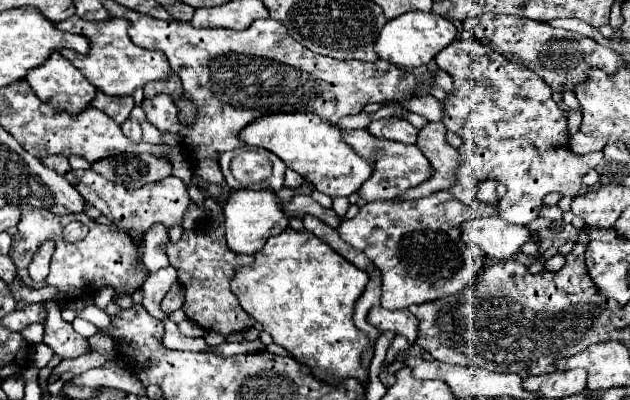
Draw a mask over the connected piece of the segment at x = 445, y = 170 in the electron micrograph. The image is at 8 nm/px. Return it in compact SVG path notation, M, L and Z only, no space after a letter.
M436 121L436 123L426 123L420 133L418 133L418 141L416 147L420 147L420 151L428 157L428 161L432 163L432 179L420 183L420 187L408 189L404 195L398 197L398 201L408 201L408 199L418 199L418 197L428 197L434 191L440 189L448 189L454 183L454 173L460 165L460 153L458 149L450 147L444 139L446 135L446 127L444 123Z

